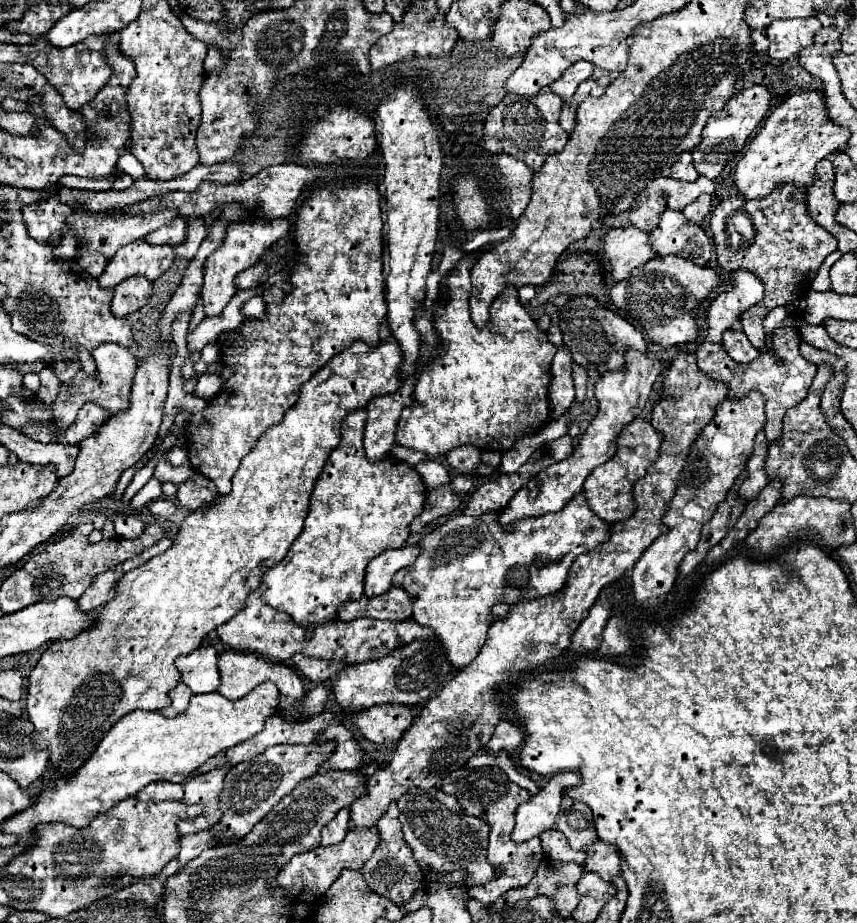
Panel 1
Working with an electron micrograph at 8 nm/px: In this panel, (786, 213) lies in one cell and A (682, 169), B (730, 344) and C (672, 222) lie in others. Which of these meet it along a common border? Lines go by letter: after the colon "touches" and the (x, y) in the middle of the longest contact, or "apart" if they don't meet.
A: apart
B: touches (750, 341)
C: touches (712, 242)

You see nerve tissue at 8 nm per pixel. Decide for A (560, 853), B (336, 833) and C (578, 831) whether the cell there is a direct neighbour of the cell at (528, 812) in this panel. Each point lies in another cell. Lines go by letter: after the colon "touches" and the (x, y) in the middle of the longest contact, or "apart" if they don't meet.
A: touches (545, 830)
B: apart
C: touches (557, 819)

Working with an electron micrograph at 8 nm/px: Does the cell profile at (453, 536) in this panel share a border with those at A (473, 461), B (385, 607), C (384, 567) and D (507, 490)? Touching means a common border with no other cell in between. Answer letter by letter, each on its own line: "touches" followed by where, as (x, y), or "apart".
A: apart
B: touches (408, 597)
C: touches (407, 565)
D: touches (480, 515)

